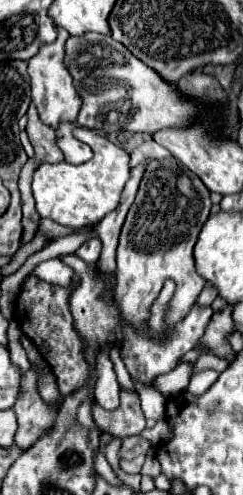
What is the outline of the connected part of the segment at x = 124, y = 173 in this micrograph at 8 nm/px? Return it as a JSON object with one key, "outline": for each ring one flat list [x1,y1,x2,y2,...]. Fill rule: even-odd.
{"outline":[[73,127,73,135,93,147,93,159,85,161,81,165,71,163,43,163,33,173,33,197,35,207,41,217,49,217,65,227,87,227,99,223,109,211,113,211,119,205,121,191,125,183,129,181,129,153,109,141,107,137,83,129]]}

